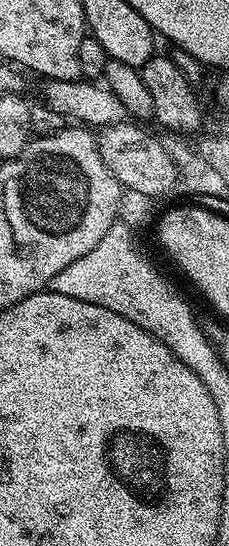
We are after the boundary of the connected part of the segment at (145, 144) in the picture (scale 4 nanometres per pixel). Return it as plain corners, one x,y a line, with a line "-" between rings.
135,123
102,126
97,133
99,154
105,167
109,167
124,190
143,199
159,197
177,185
179,172
175,169
173,159
165,151
162,140
158,136
150,137
145,130
138,129
143,128
138,124
131,124

